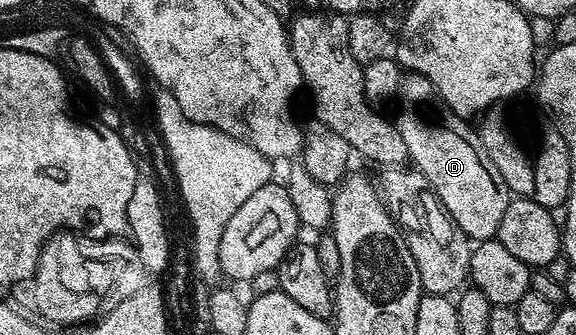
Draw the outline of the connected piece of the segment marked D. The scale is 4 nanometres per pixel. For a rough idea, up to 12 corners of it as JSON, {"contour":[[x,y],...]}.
{"contour":[[421,73],[394,116],[408,161],[473,242],[510,200],[482,139]]}

